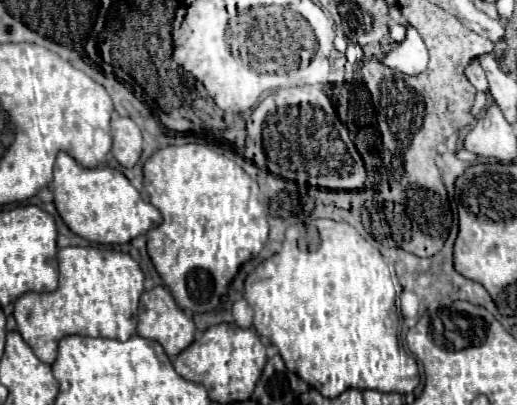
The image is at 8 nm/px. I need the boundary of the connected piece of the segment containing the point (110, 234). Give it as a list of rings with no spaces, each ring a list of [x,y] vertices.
[[[59,153],[55,161],[55,177],[51,183],[55,207],[65,225],[79,237],[99,245],[123,245],[149,229],[161,225],[161,213],[151,203],[145,203],[129,179],[111,167],[85,169],[67,153]]]

